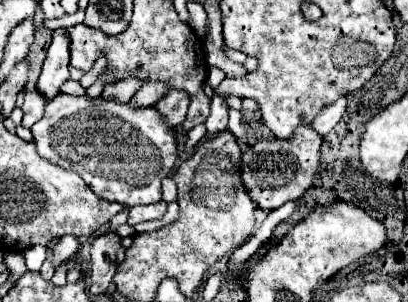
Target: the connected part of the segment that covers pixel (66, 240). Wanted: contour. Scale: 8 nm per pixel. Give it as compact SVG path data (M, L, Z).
M65 235L54 246L54 268L58 268L64 260L70 259L78 250L78 240L72 235Z

